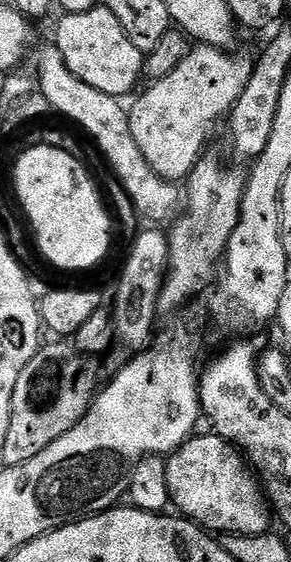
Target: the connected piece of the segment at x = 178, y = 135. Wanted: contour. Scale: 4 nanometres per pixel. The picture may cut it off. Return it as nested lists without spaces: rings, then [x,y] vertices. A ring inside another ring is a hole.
[[[201,44],[187,49],[186,55],[180,60],[180,64],[176,64],[176,68],[172,68],[172,72],[168,72],[168,76],[159,78],[153,84],[150,84],[150,87],[135,100],[134,107],[132,105],[129,107],[130,131],[132,132],[132,140],[136,140],[136,148],[140,148],[140,152],[144,152],[144,160],[148,160],[150,167],[168,182],[178,184],[190,177],[192,168],[203,157],[202,149],[205,148],[206,141],[209,140],[210,133],[214,130],[214,122],[220,121],[221,118],[223,121],[229,115],[230,110],[236,104],[236,100],[240,100],[240,92],[244,92],[244,88],[248,88],[248,80],[252,80],[255,59],[253,57],[249,58],[246,54],[230,53],[234,52],[227,52],[225,49],[216,46],[203,46]]]

